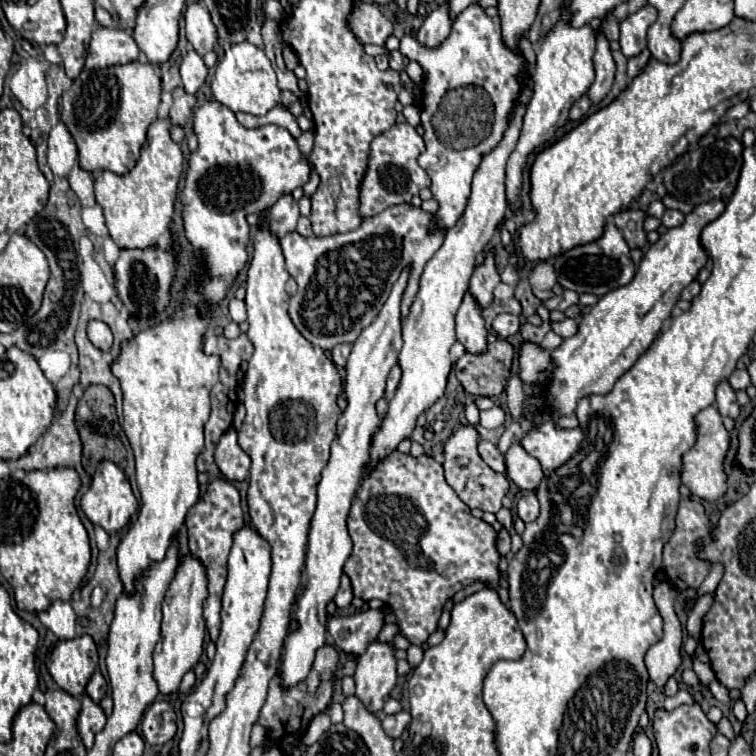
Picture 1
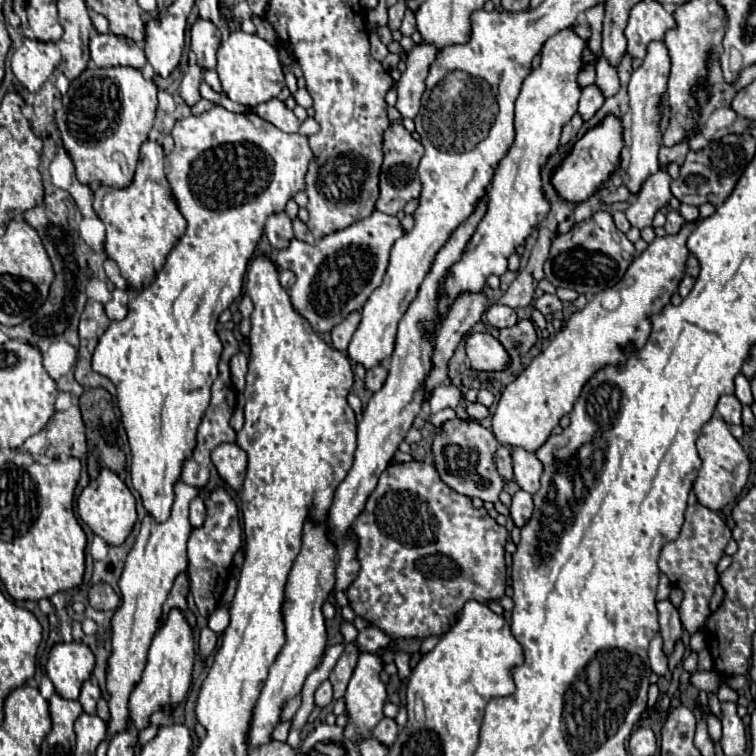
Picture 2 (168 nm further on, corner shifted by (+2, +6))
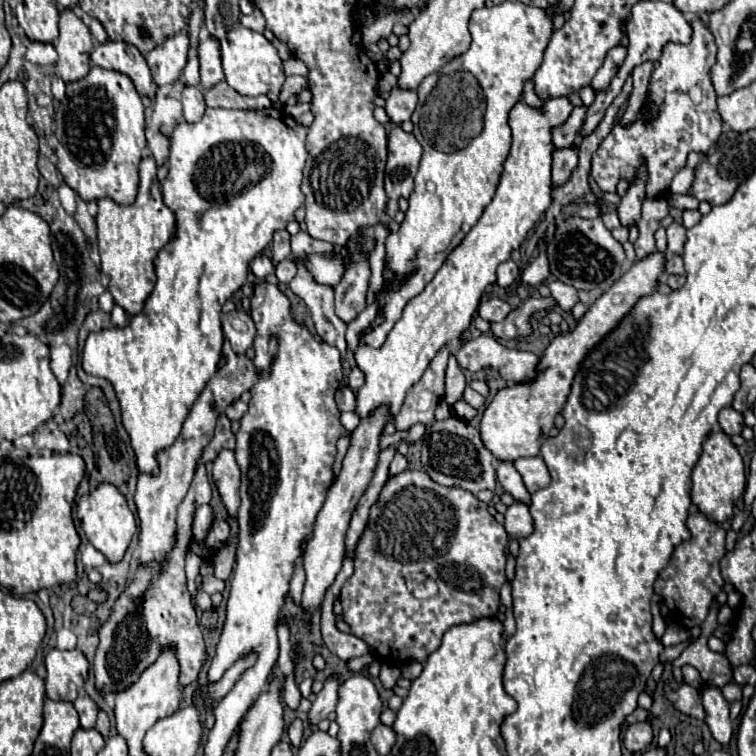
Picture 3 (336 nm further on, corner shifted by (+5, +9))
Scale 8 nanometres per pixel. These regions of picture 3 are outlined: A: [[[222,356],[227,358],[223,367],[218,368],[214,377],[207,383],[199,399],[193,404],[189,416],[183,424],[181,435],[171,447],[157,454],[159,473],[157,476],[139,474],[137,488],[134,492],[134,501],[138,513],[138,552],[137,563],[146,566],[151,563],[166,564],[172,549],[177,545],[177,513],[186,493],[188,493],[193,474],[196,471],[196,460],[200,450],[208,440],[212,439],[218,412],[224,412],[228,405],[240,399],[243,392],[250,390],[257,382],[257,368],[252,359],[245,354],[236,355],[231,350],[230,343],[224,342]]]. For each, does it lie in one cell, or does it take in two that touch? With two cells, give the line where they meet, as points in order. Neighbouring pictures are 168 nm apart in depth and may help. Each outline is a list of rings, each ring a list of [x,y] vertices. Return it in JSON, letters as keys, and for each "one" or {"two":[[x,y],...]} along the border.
{"A":"one"}

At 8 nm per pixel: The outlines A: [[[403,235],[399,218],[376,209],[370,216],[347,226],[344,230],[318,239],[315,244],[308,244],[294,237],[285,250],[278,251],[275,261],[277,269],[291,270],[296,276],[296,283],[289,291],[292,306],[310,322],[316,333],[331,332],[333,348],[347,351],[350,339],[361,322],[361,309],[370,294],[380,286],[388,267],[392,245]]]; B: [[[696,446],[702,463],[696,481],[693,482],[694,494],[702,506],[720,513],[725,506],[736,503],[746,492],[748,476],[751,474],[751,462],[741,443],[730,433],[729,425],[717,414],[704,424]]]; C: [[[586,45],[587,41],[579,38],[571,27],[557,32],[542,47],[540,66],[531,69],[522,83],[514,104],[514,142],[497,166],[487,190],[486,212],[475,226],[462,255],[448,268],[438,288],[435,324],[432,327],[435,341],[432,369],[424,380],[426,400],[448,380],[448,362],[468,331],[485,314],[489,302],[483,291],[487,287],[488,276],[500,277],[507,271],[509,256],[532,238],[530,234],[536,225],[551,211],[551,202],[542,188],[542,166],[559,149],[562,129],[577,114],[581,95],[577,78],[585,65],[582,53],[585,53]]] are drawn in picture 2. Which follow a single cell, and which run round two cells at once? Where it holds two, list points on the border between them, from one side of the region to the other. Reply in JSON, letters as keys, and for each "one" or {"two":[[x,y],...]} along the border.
{"A":{"two":[[360,309],[353,310],[331,331]]},"B":"one","C":{"two":[[482,293],[462,293],[453,302],[441,325],[434,332]]}}

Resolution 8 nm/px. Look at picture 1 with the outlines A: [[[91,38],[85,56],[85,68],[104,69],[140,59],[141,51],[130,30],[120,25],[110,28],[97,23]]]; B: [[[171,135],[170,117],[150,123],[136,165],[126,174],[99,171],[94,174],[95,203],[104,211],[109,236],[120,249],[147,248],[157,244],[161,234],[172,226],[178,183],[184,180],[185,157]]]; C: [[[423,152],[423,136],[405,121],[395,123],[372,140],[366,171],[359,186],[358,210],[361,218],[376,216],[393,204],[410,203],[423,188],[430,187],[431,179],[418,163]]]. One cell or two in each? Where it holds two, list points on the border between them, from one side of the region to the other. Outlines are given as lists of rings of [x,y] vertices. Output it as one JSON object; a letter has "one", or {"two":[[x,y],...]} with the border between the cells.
{"A":"one","B":"one","C":"one"}

